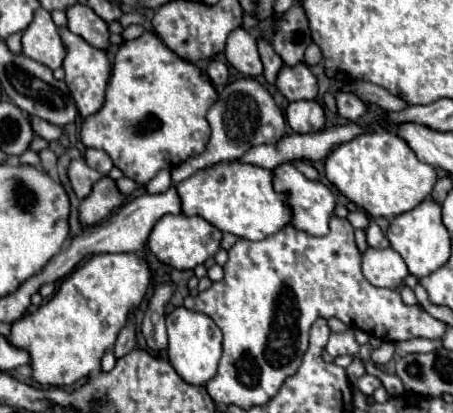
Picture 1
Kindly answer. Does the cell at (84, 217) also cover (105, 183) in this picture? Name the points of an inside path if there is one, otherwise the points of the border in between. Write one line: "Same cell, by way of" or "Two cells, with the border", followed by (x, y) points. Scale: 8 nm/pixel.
Same cell, by way of (95, 200)

